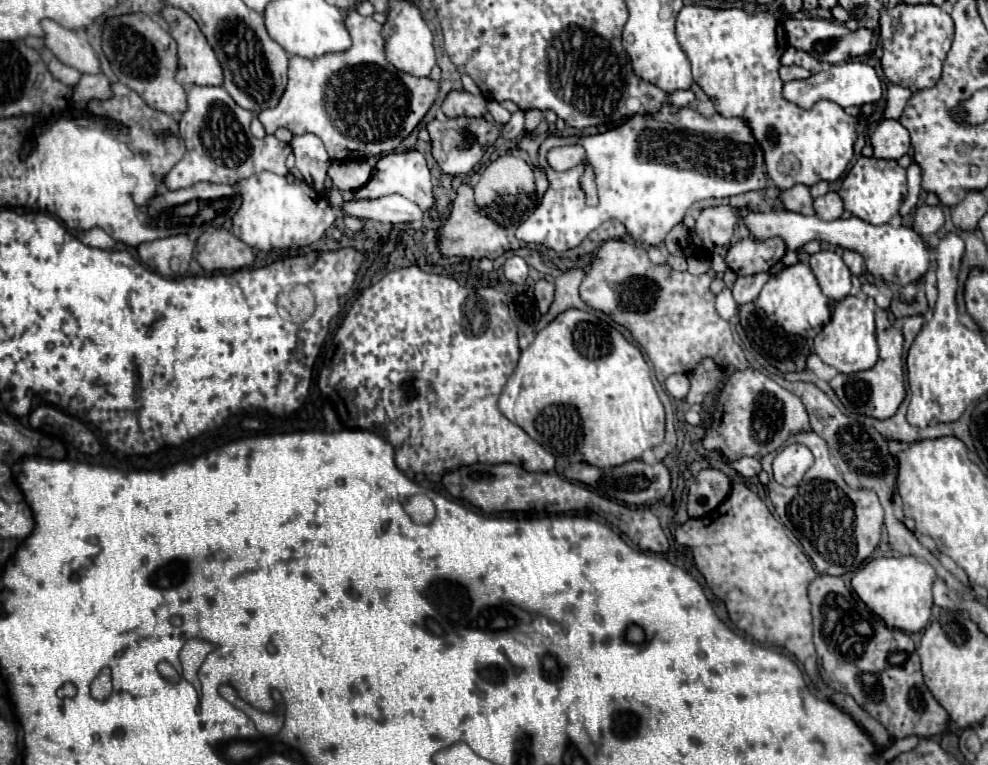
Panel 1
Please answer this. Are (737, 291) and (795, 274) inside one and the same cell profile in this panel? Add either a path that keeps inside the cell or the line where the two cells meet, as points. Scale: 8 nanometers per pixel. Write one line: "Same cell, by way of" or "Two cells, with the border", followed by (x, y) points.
Two cells, with the border (755, 302), (762, 287), (774, 275), (783, 271), (785, 267)

